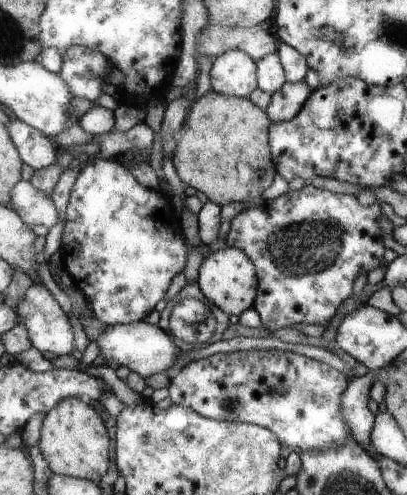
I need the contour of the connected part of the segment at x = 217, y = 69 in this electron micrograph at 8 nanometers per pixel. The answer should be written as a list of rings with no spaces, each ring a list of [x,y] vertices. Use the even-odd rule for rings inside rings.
[[[232,49],[213,59],[210,68],[211,90],[246,98],[256,88],[256,62],[249,54]]]

